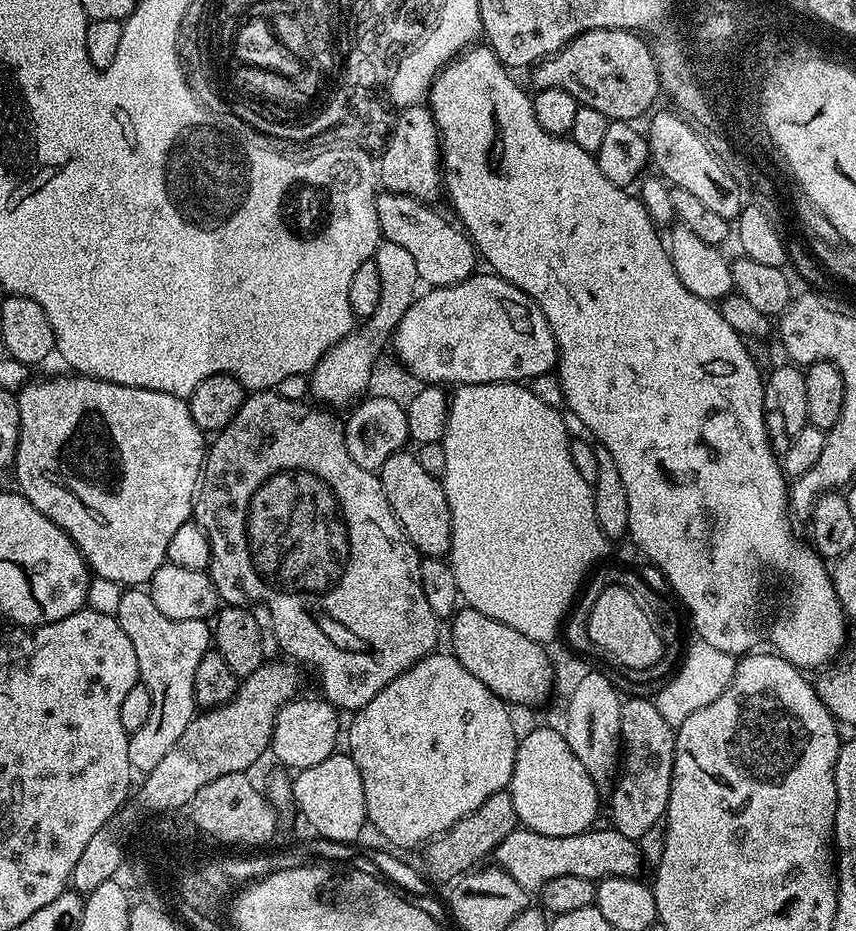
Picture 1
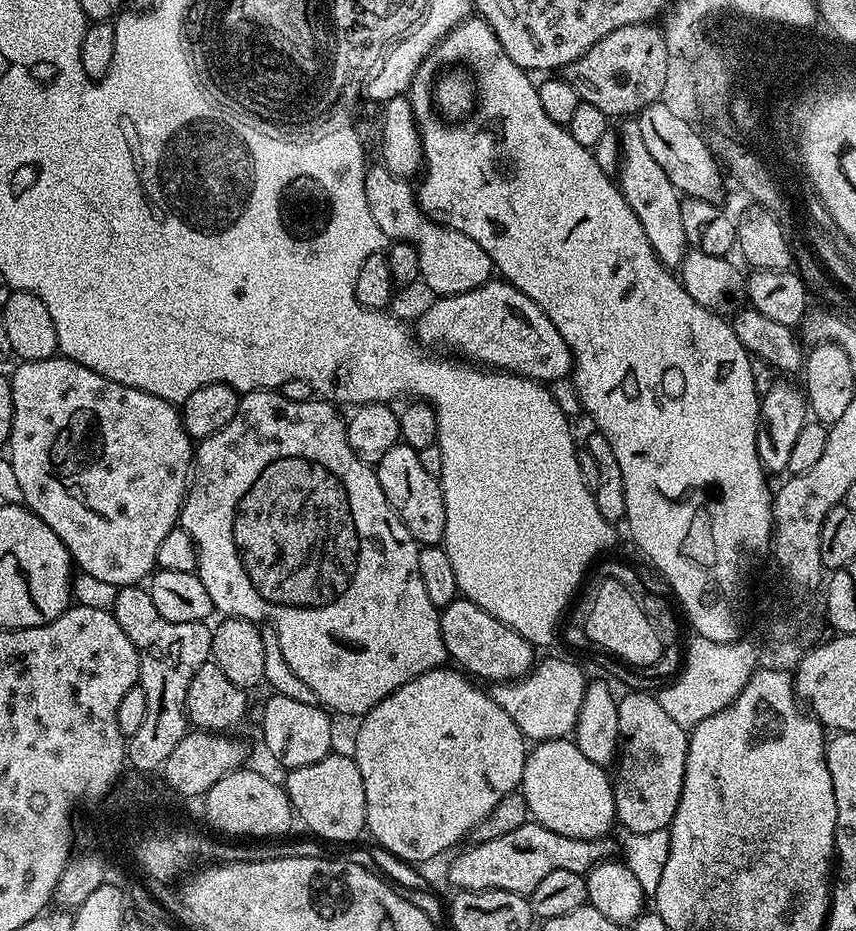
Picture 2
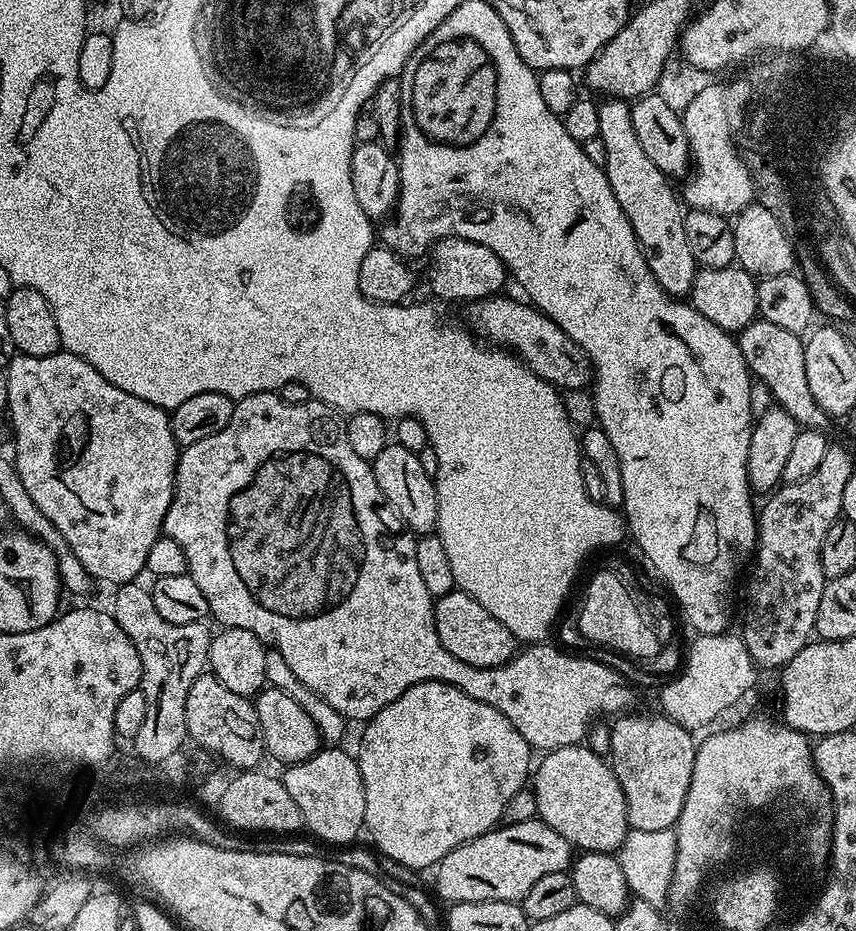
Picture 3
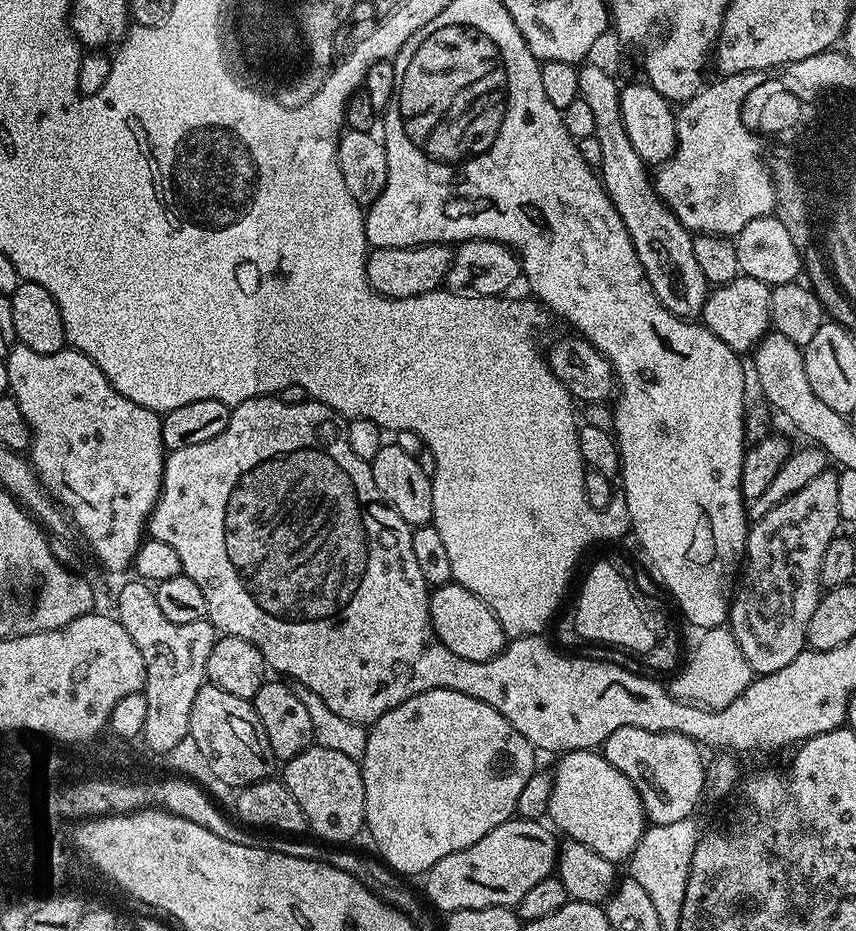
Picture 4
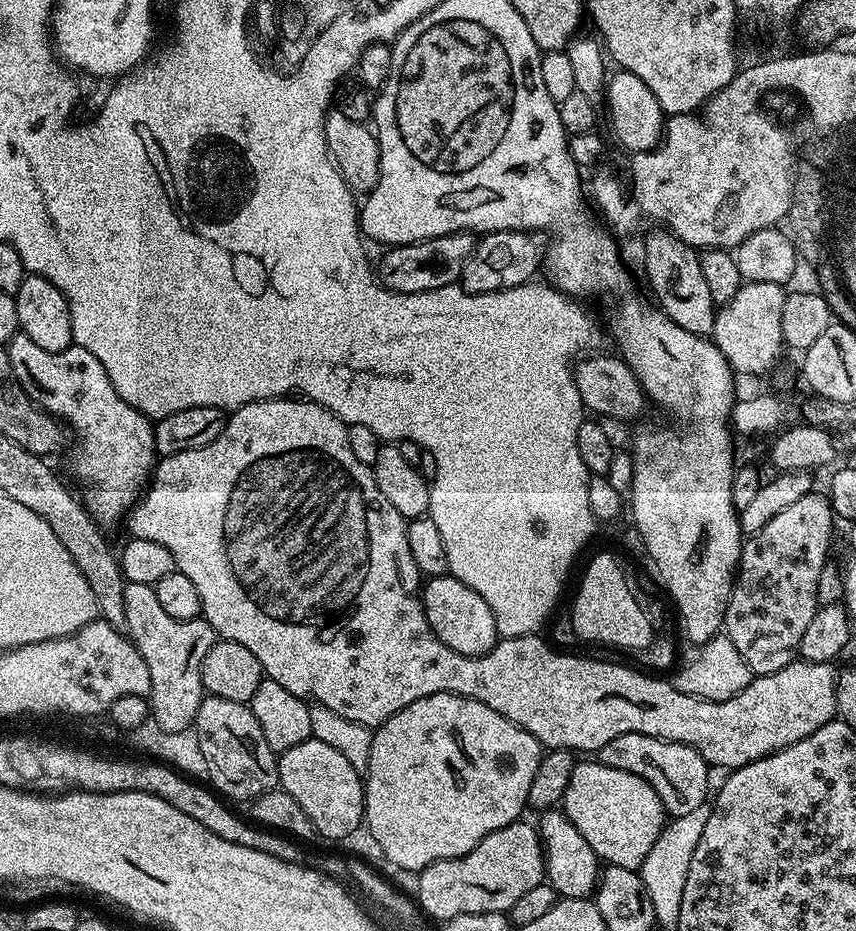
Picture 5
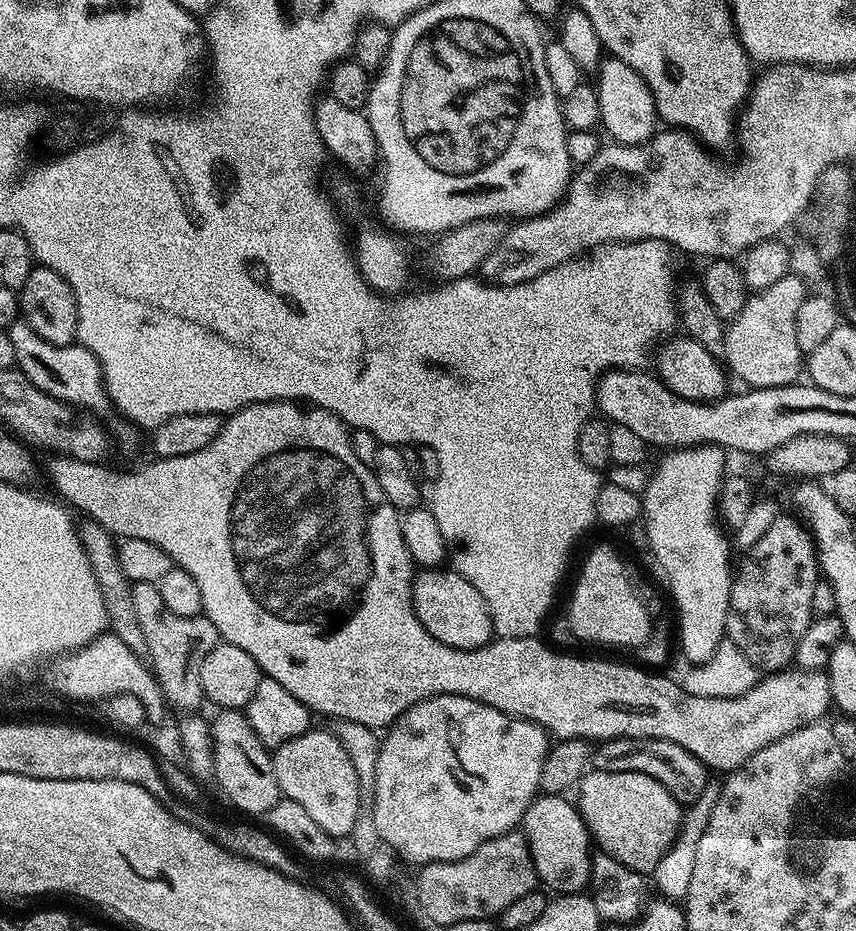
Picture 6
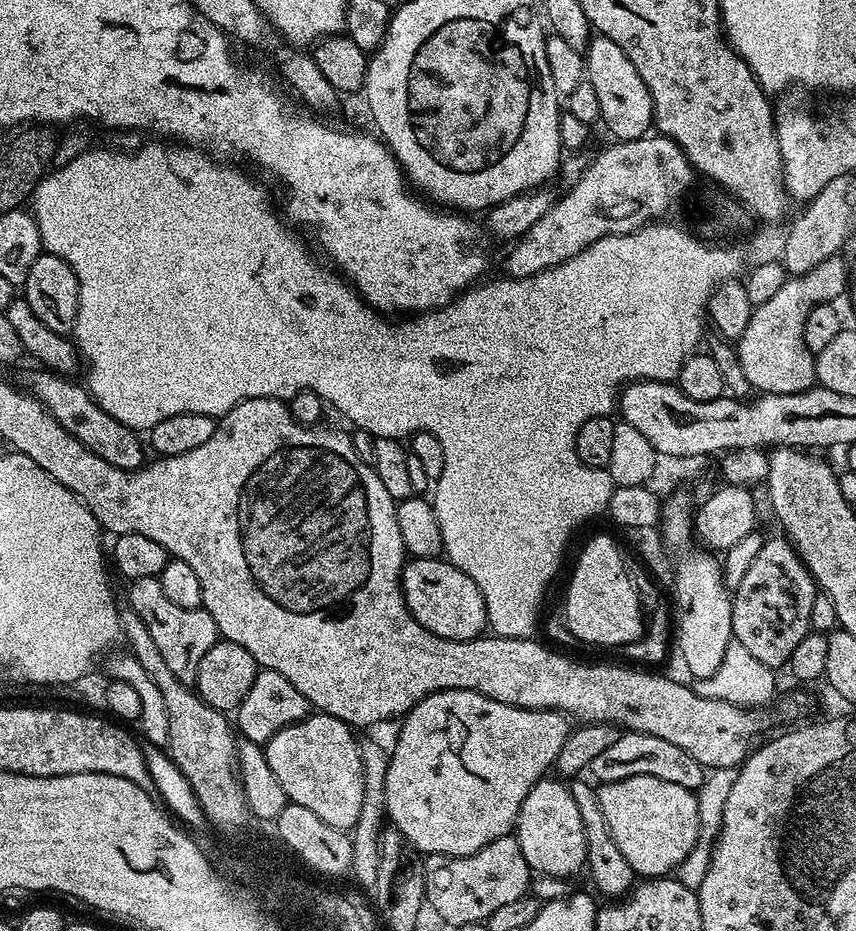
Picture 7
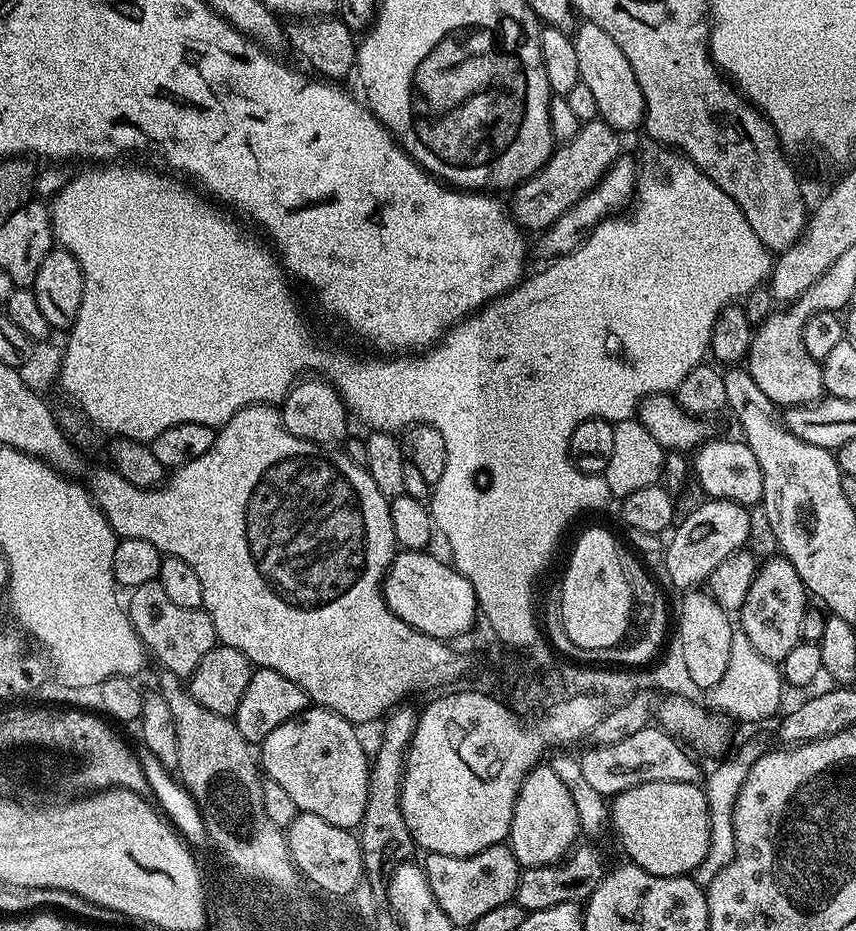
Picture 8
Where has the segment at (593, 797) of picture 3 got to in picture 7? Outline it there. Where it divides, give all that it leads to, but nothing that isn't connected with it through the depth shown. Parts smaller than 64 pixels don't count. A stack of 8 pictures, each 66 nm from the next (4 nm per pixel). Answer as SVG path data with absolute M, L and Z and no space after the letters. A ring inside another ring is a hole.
M631 776L618 782L600 784L595 791L598 806L602 808L602 818L608 823L610 838L614 838L614 846L622 850L622 858L630 862L637 877L667 877L695 844L700 819L696 792L693 789L678 786L674 782L662 782L662 778L653 776Z

